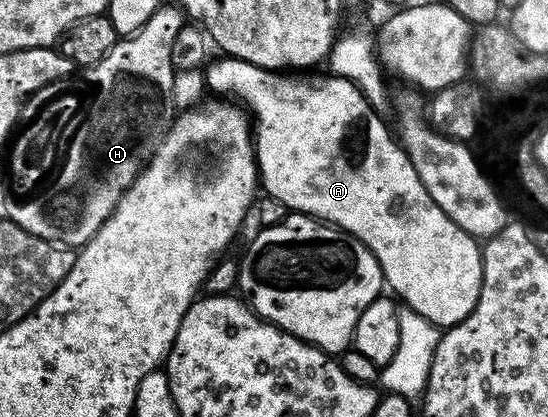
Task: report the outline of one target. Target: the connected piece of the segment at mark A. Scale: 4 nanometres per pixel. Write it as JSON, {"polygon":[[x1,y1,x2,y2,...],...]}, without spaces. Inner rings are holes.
{"polygon":[[233,58,218,59,222,60,216,61,210,69,208,67,205,69,205,87,211,93,217,94,222,98,239,96,239,98,234,98,237,98,239,101,246,100,247,105,245,104,245,107,252,113,252,120,256,125,258,174,265,195,278,200,287,210,293,210,295,213,312,216,327,224,335,225,349,234,349,236,355,236,360,242,364,242,364,246,368,246,368,250,372,250,372,254,380,266,385,287,387,289,391,288,389,291,405,307,412,309,412,311,424,318,428,318,428,322,438,325,439,329,445,330,452,327,453,324,459,324,464,318,468,318,468,314,476,306,478,295,480,294,480,286,482,285,482,250,479,241,475,237,468,235,460,226,456,226,456,222,452,222,452,218,448,218,448,214,444,214,444,210,440,210,440,206,436,206,436,202,428,194,424,182,420,182,420,174,416,174,416,166,410,161,410,156,406,149,396,139,395,133,394,136,390,133,389,126,382,121,384,120,383,117,370,104,361,89,352,81,333,74,325,74,326,76,283,74,278,70,252,66,252,62,244,62,243,60,235,60]]}

